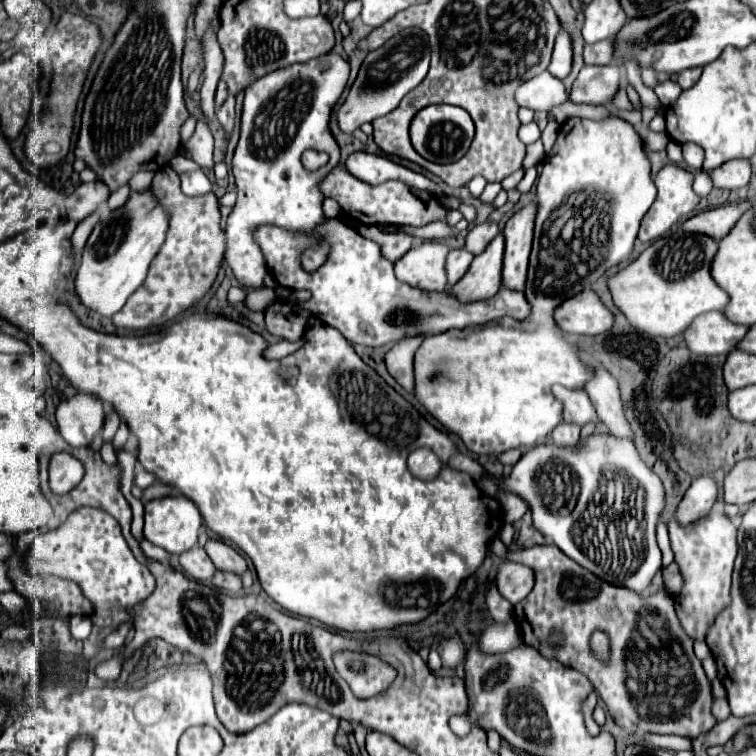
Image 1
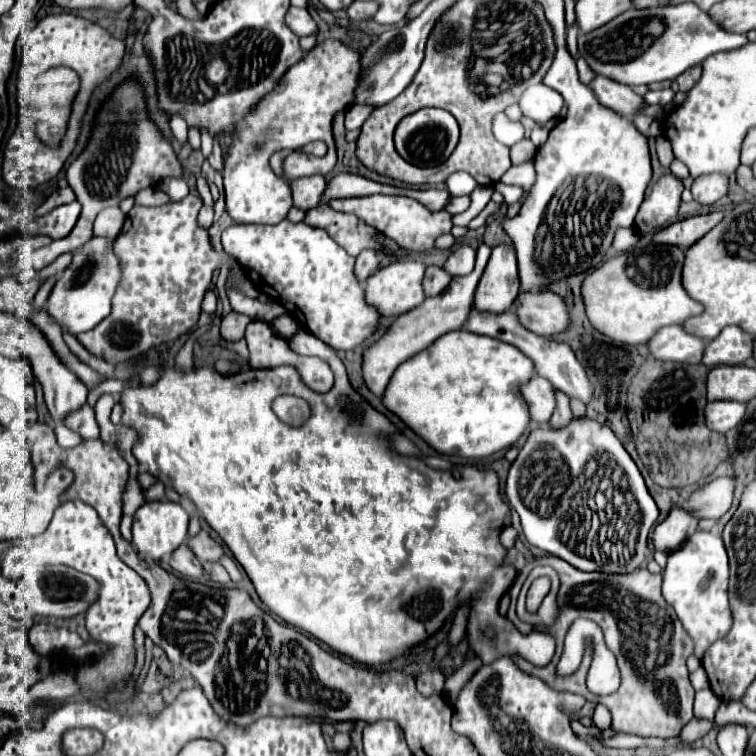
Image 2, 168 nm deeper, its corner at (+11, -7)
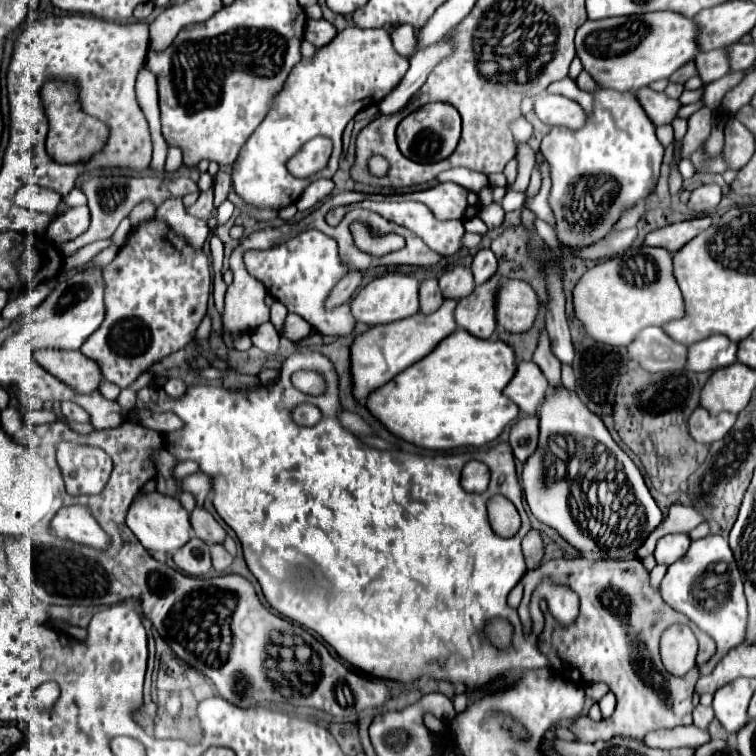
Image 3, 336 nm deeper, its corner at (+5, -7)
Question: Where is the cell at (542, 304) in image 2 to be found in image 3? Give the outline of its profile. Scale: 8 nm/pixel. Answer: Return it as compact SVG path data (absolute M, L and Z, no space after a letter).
M507 279L495 295L495 319L507 333L527 331L537 317L539 301L535 291L525 281Z

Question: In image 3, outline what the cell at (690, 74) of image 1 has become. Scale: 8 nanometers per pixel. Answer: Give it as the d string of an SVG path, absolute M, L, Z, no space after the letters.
M725 49L703 51L703 53L699 53L699 57L695 57L699 77L703 79L703 83L711 83L715 79L721 79L725 73L729 73L729 59L727 57L729 55Z

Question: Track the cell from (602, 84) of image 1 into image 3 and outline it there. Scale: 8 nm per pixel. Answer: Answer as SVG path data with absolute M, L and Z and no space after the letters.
M649 87L639 89L635 95L637 95L637 99L641 101L641 105L647 111L649 119L655 125L671 123L677 117L677 111L681 109L679 99L671 99L665 93L657 93L657 91L649 89Z

